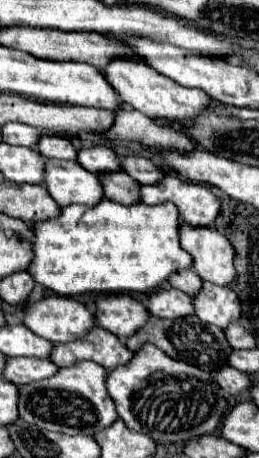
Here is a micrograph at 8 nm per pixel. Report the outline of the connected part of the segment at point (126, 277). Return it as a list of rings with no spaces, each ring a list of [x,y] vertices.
[[[107,198],[95,206],[65,206],[61,214],[33,224],[33,260],[27,268],[33,280],[61,296],[75,296],[83,292],[153,292],[161,288],[167,278],[193,264],[191,256],[179,246],[179,210],[173,202],[165,204],[117,204]]]

